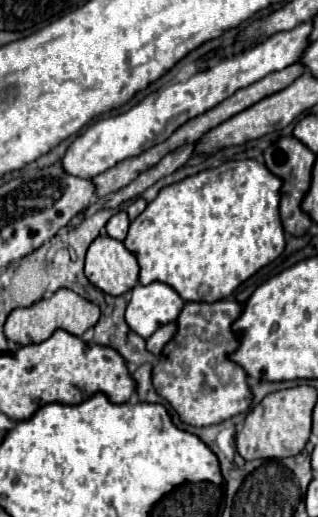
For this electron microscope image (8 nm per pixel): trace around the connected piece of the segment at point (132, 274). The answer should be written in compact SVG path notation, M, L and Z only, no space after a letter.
M103 234L97 236L87 250L85 276L103 292L121 296L137 284L139 264L123 242Z

